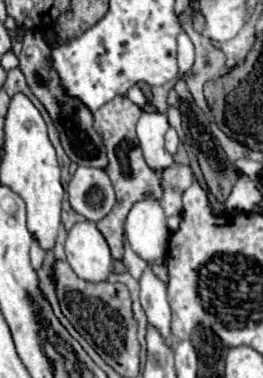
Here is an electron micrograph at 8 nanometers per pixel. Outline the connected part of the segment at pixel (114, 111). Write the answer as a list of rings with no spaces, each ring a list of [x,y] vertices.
[[[115,96],[111,102],[107,102],[103,108],[99,108],[93,114],[95,130],[97,130],[97,134],[101,134],[101,140],[107,148],[107,168],[103,168],[103,170],[107,172],[107,176],[115,188],[115,194],[117,194],[117,204],[103,220],[97,222],[97,228],[105,236],[115,260],[123,258],[125,220],[127,220],[127,212],[133,208],[133,204],[137,204],[139,200],[143,200],[147,196],[151,196],[157,202],[163,200],[163,170],[153,170],[147,166],[145,156],[141,152],[141,144],[135,134],[135,124],[141,114],[143,114],[143,110],[137,104],[133,104],[127,96]]]

